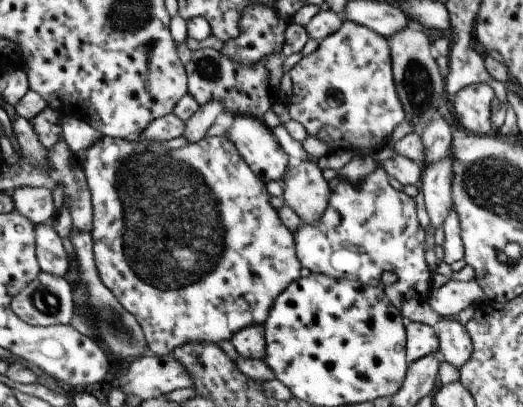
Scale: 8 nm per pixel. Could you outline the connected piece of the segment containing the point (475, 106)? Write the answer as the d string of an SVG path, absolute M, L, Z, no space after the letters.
M481 82L463 87L451 101L453 120L468 133L495 133L491 125L491 103L495 98L495 91L489 84Z

